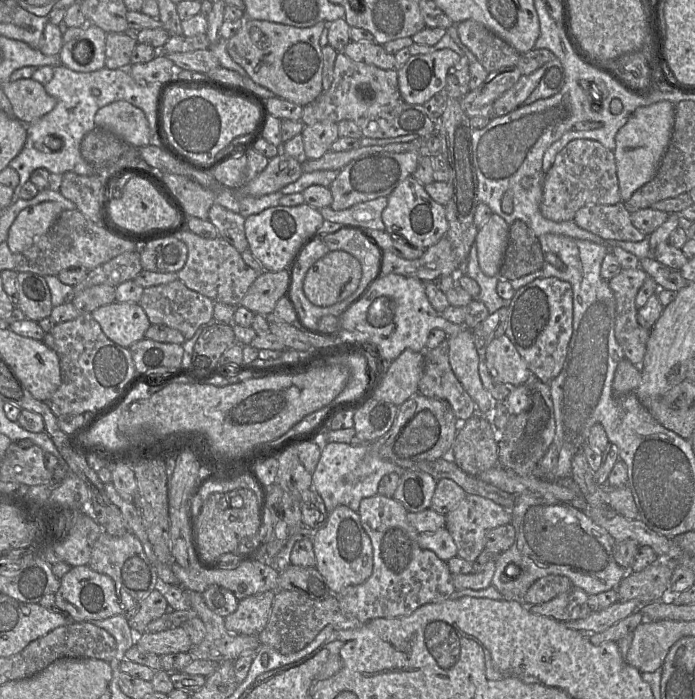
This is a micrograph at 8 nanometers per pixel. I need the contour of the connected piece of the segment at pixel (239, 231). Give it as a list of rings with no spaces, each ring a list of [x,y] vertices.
[[[214,203],[209,209],[208,220],[216,227],[218,237],[226,240],[240,253],[249,249],[243,216]]]

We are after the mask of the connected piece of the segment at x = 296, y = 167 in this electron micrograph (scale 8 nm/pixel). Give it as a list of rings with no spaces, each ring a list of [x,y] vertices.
[[[280,152],[269,159],[267,166],[255,178],[240,188],[231,188],[253,197],[278,192],[302,175],[302,163]]]

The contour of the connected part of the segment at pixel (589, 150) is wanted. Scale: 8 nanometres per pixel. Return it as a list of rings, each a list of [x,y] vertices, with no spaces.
[[[575,139],[558,152],[551,168],[544,174],[540,212],[546,219],[573,220],[576,212],[587,205],[613,205],[621,202],[615,156],[612,150],[590,139]]]

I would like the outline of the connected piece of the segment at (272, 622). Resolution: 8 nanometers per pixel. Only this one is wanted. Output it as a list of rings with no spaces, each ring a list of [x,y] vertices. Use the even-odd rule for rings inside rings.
[[[278,589],[275,591],[270,615],[265,628],[259,633],[261,644],[267,645],[282,654],[292,654],[305,648],[326,626],[334,630],[354,629],[364,623],[356,618],[346,617],[335,594],[315,600],[296,591]]]

